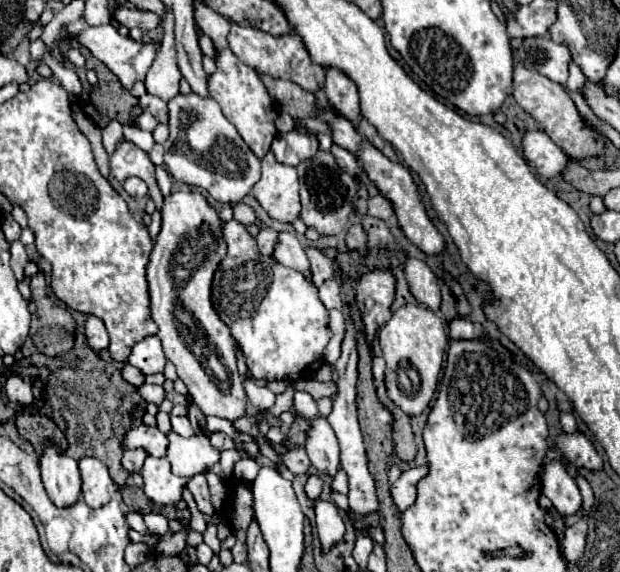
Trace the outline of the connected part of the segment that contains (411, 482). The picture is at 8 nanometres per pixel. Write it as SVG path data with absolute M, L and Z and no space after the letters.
M427 465L403 471L401 477L393 483L393 501L397 503L399 511L405 511L405 509L409 509L413 505L413 501L415 501L415 485L425 475L427 475Z

